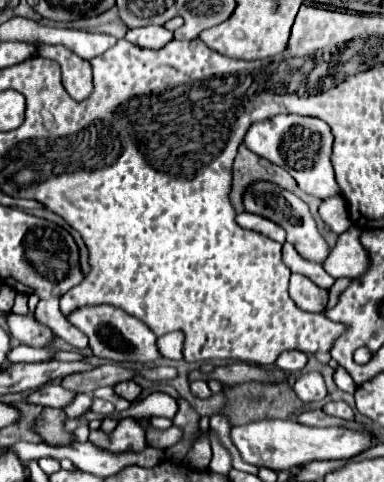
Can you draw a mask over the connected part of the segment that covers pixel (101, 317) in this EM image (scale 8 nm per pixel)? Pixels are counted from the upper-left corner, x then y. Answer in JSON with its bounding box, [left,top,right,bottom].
[68,306,160,362]

